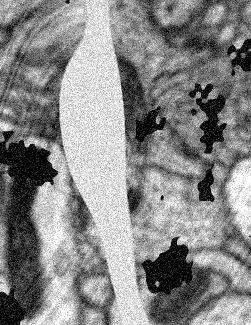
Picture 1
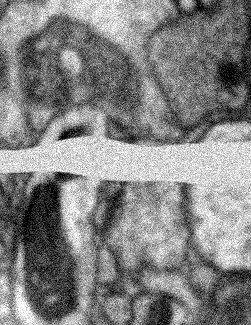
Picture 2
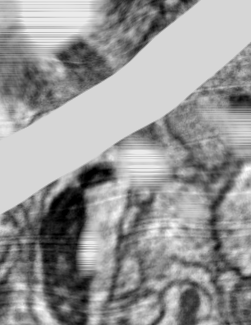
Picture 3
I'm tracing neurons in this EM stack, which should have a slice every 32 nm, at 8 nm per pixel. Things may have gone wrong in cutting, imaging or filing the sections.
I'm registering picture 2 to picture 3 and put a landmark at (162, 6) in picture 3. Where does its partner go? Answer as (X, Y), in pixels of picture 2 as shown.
(177, 3)

